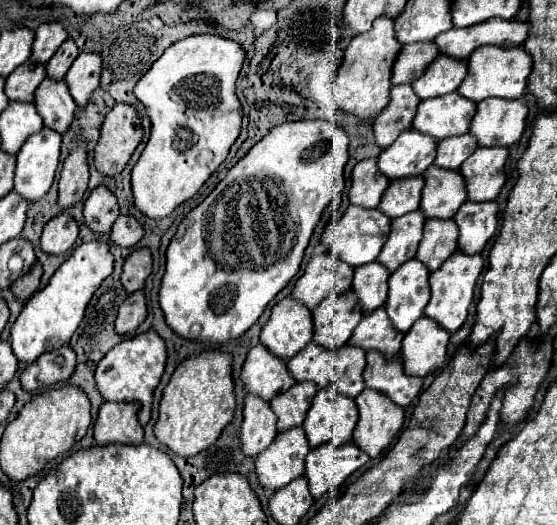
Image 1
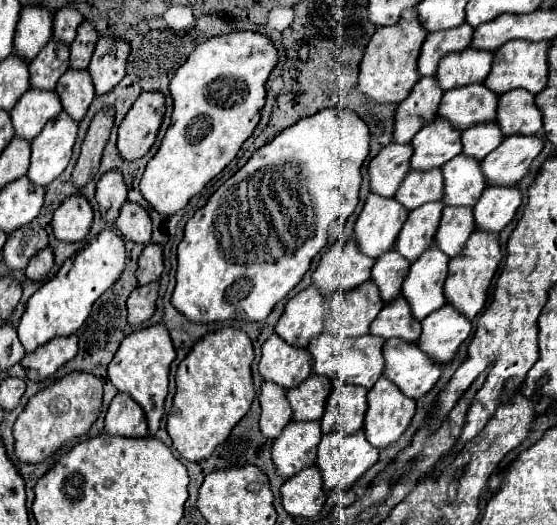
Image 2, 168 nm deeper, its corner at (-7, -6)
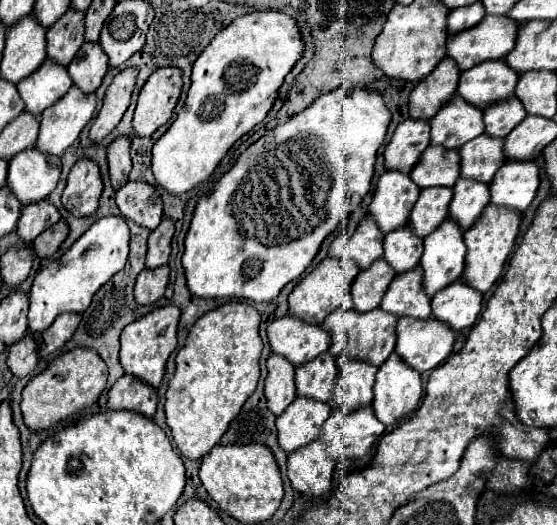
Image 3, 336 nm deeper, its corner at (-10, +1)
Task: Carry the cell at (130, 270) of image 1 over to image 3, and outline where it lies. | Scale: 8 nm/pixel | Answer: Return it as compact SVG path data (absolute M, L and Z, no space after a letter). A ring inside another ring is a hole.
M164 216L160 226L150 232L146 268L154 270L168 262L170 252L172 252L172 236L174 236L174 222L168 216Z

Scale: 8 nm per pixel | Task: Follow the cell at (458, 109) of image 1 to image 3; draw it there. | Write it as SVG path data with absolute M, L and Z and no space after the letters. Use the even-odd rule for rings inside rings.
M502 58L496 62L482 62L480 66L462 72L456 92L474 106L486 108L512 96L518 78L520 74L516 74Z

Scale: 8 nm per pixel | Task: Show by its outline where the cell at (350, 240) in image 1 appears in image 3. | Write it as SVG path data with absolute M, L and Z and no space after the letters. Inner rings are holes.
M386 170L376 186L370 214L384 234L408 224L408 214L416 204L420 188L398 170Z

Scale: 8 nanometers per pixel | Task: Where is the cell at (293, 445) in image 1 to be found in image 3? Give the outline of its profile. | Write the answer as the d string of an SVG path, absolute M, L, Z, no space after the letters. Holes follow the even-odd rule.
M296 396L294 402L276 418L280 448L290 454L320 438L322 424L330 412L332 408L328 402L312 402L310 398Z

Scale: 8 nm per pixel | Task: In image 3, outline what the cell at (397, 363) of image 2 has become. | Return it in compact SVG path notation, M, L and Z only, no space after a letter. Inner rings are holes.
M432 316L424 318L424 322L416 322L416 318L400 318L396 334L396 352L418 372L434 370L450 356L454 346L452 330Z

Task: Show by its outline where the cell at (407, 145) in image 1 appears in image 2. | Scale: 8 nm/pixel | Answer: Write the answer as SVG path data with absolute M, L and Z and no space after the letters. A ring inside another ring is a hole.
M435 119L431 125L425 125L411 141L413 157L409 169L413 171L431 171L439 169L443 163L461 153L461 131L445 125L447 121Z

